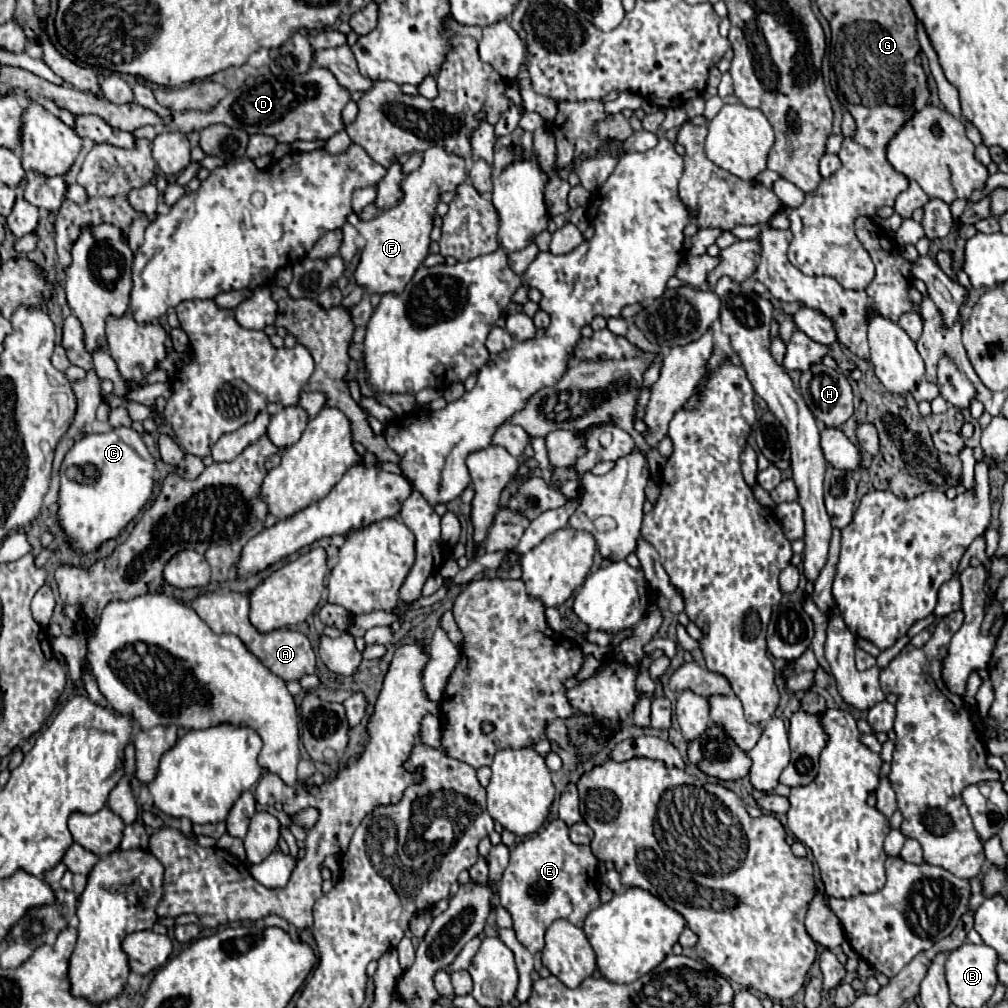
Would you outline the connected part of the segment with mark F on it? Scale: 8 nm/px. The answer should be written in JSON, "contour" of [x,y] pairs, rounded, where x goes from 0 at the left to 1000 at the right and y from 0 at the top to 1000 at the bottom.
{"contour":[[[429,146],[421,150],[421,162],[415,170],[409,170],[399,180],[401,195],[399,199],[379,209],[365,221],[357,221],[355,229],[363,237],[361,247],[357,249],[357,261],[353,265],[353,281],[363,291],[383,293],[383,291],[399,291],[405,279],[411,275],[415,263],[425,253],[427,229],[431,219],[431,205],[435,201],[435,193],[440,189],[450,189],[460,180],[460,158],[452,154],[444,154],[438,146]]]}

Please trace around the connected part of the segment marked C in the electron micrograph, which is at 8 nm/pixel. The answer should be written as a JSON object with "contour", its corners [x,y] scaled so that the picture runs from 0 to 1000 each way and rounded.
{"contour":[[[117,424],[105,430],[89,430],[81,438],[75,438],[65,449],[60,463],[60,495],[58,513],[71,539],[71,543],[83,549],[95,545],[99,539],[117,533],[117,529],[141,507],[151,493],[153,485],[153,453],[147,449],[141,434],[129,424]]]}

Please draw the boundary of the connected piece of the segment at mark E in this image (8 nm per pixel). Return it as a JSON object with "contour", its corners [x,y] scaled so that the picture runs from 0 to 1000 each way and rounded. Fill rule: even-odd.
{"contour":[[[558,813],[544,816],[538,824],[512,838],[498,868],[494,888],[498,900],[510,912],[514,934],[526,945],[532,945],[540,939],[540,926],[548,914],[562,912],[567,918],[577,920],[581,908],[595,900],[591,860],[593,852],[587,848],[585,838],[567,836],[563,830],[563,818]]]}

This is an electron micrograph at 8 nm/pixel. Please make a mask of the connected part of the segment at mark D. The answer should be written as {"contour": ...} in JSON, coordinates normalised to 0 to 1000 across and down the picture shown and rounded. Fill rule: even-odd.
{"contour":[[[310,66],[302,74],[294,74],[290,78],[274,78],[272,74],[268,76],[256,76],[244,80],[234,94],[224,94],[214,108],[200,112],[200,110],[181,110],[173,112],[153,98],[153,92],[149,86],[135,82],[133,84],[133,96],[135,102],[141,106],[157,112],[159,116],[171,116],[169,122],[163,124],[163,130],[179,130],[179,132],[190,132],[190,130],[200,130],[202,126],[208,126],[212,122],[222,122],[232,128],[242,128],[246,134],[268,134],[276,142],[292,142],[294,138],[300,140],[313,140],[313,138],[327,138],[335,130],[341,128],[339,120],[339,108],[347,100],[347,90],[339,88],[335,84],[333,76],[319,66]]]}

